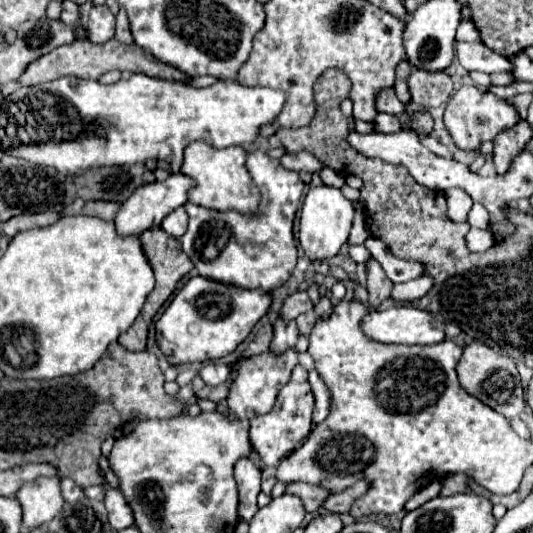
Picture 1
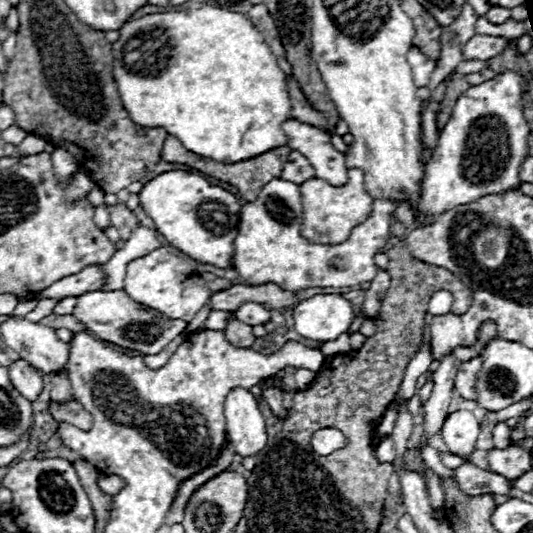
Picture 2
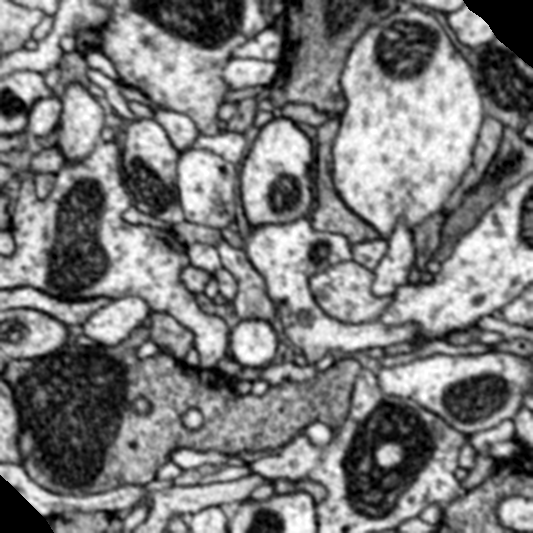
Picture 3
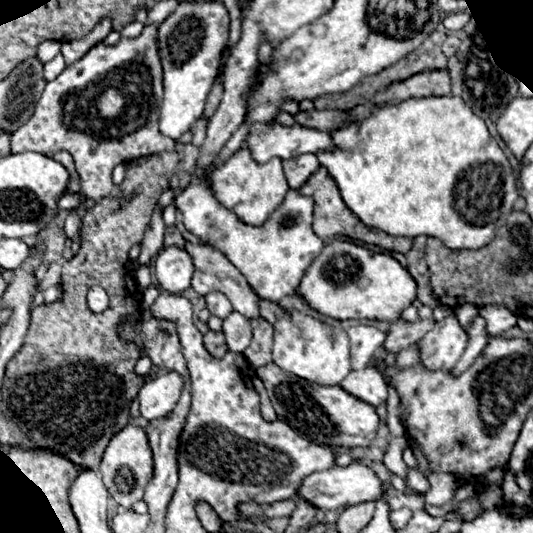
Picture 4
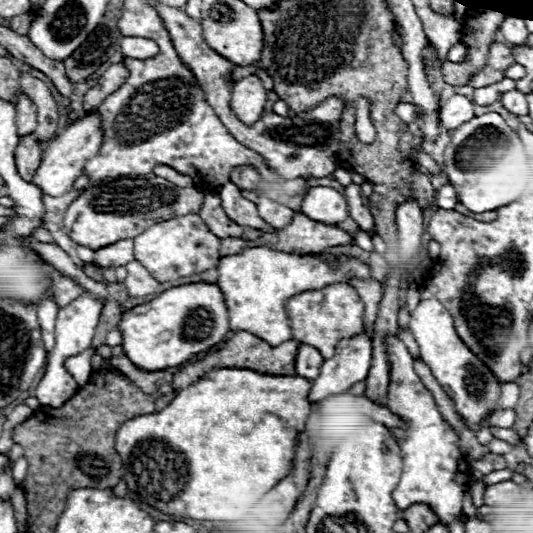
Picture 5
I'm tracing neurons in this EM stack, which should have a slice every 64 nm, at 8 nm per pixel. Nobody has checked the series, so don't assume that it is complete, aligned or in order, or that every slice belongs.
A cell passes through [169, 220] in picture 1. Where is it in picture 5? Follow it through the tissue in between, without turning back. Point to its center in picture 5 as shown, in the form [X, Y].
[308, 362]

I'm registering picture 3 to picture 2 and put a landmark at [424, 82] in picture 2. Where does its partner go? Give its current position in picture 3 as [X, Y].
[510, 313]

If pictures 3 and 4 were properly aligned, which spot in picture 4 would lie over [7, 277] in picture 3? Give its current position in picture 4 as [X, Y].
[180, 504]

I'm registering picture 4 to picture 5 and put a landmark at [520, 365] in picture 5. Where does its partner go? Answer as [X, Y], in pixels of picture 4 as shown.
[143, 27]

